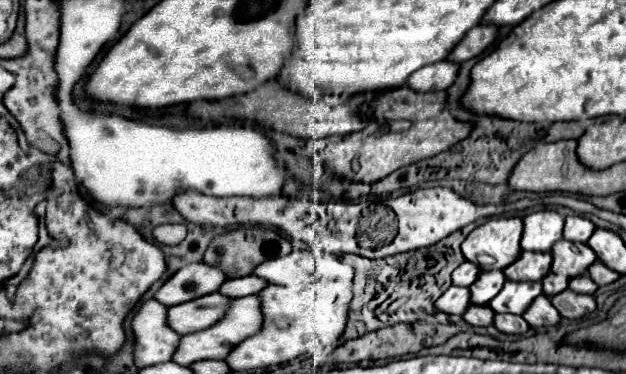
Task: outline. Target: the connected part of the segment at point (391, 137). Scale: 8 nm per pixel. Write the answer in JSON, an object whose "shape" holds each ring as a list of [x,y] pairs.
{"shape":[[[414,93],[414,97],[424,97],[424,99],[418,99],[418,111],[414,111],[416,113],[414,123],[408,129],[394,131],[390,125],[384,125],[372,133],[358,131],[358,133],[346,135],[344,139],[332,143],[324,151],[322,159],[328,165],[328,169],[336,169],[336,175],[344,173],[344,177],[352,179],[354,161],[356,161],[356,181],[364,183],[364,173],[384,173],[384,177],[386,177],[404,165],[412,165],[416,161],[434,157],[434,155],[442,153],[444,149],[450,149],[452,145],[456,145],[458,141],[462,141],[464,137],[468,137],[472,133],[474,123],[460,123],[460,121],[444,117],[446,99],[428,103],[426,93],[420,93],[420,95]]]}

